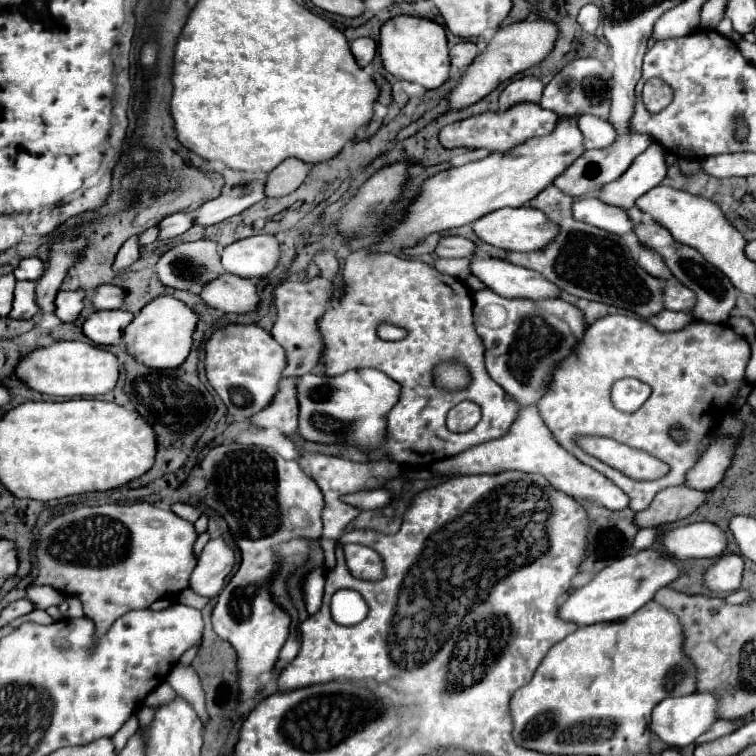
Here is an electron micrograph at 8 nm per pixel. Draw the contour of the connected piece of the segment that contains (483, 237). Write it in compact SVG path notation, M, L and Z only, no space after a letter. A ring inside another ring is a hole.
M516 207L516 209L498 209L490 215L484 215L472 223L472 231L478 235L480 241L506 249L506 251L538 251L554 241L558 235L558 227L548 221L548 217L532 207Z

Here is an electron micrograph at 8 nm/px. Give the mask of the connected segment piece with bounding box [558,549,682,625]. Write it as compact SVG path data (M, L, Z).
M642 549L638 553L630 553L622 559L616 559L612 565L602 569L588 585L576 589L558 609L560 617L578 625L594 625L602 621L620 621L630 617L634 611L652 601L654 593L666 585L670 585L676 577L680 577L682 567L674 563L672 557L666 557L654 549Z

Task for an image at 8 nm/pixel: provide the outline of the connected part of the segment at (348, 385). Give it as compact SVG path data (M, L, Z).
M378 369L348 371L340 377L306 373L296 377L296 399L300 407L298 433L310 441L334 443L344 439L348 445L376 445L384 441L386 415L400 397L400 385Z

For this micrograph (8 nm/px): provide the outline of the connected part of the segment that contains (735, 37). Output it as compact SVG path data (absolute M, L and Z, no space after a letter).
M724 17L720 23L718 23L718 27L716 27L716 31L720 33L720 35L724 35L724 37L728 37L728 39L732 39L734 43L738 43L740 39L742 39L742 35L740 33L736 33L734 29L732 29L732 23L730 23L730 19L728 17Z

